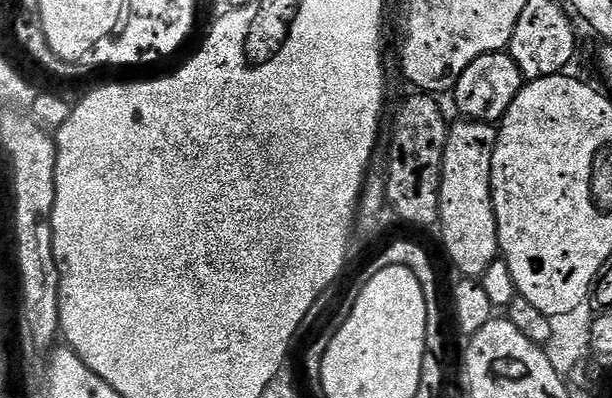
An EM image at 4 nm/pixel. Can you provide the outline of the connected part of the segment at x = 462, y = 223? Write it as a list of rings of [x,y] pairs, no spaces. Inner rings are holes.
[[[460,118],[459,123],[452,122],[447,132],[445,145],[445,161],[441,173],[441,209],[437,231],[443,234],[443,247],[451,258],[451,263],[463,277],[482,277],[485,269],[500,258],[499,234],[497,233],[497,217],[493,209],[491,196],[491,166],[493,165],[493,149],[497,145],[498,130],[490,123],[482,123],[476,119]]]

